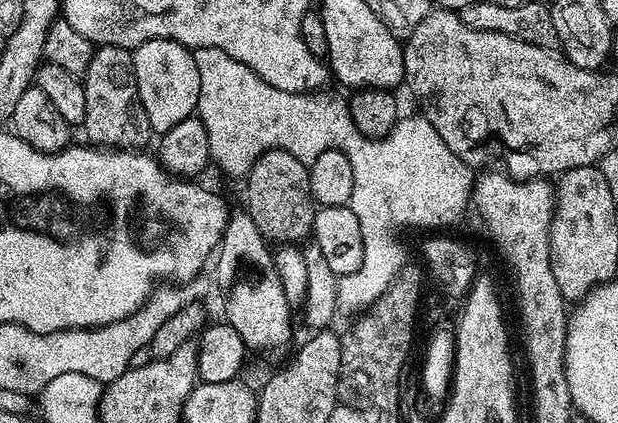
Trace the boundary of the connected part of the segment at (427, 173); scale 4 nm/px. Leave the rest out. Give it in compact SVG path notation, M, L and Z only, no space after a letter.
M200 48L193 51L196 68L200 68L200 96L198 97L197 117L202 119L204 128L208 128L208 148L210 162L218 165L226 174L241 179L250 173L252 164L265 150L283 150L295 154L302 162L309 163L320 152L342 150L348 160L352 160L352 196L350 210L356 212L360 220L360 236L364 240L364 260L356 272L348 272L339 277L336 284L336 304L338 314L357 316L367 310L379 296L392 284L395 276L402 271L407 261L402 246L398 243L398 233L405 226L446 226L454 222L466 206L471 205L475 175L471 167L466 166L440 140L436 128L421 116L415 118L399 117L398 122L385 138L365 138L352 124L347 107L330 98L321 98L318 92L284 92L264 80L252 68L232 60L216 48Z

